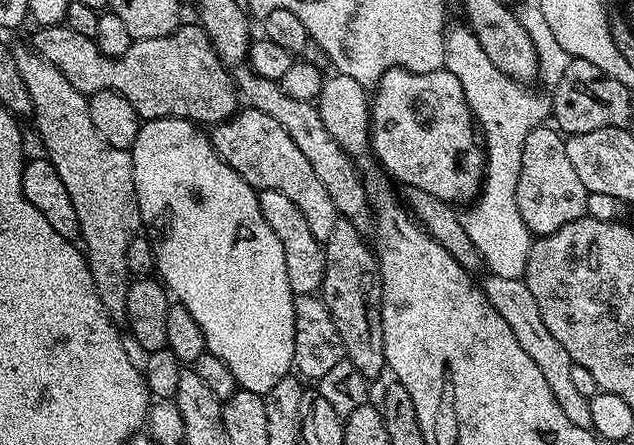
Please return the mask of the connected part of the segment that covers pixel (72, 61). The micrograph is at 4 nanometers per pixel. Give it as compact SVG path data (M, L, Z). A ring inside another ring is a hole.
M63 22L50 26L38 27L31 41L32 49L44 56L63 76L67 76L69 83L76 91L86 96L99 91L115 91L127 100L131 100L131 108L142 120L150 118L185 118L189 122L198 124L216 124L225 122L233 117L239 109L239 91L230 67L221 60L220 54L209 39L209 33L201 29L200 25L182 24L171 36L155 36L155 40L135 40L131 48L118 58L106 58L98 52L97 43L82 33L75 32Z

